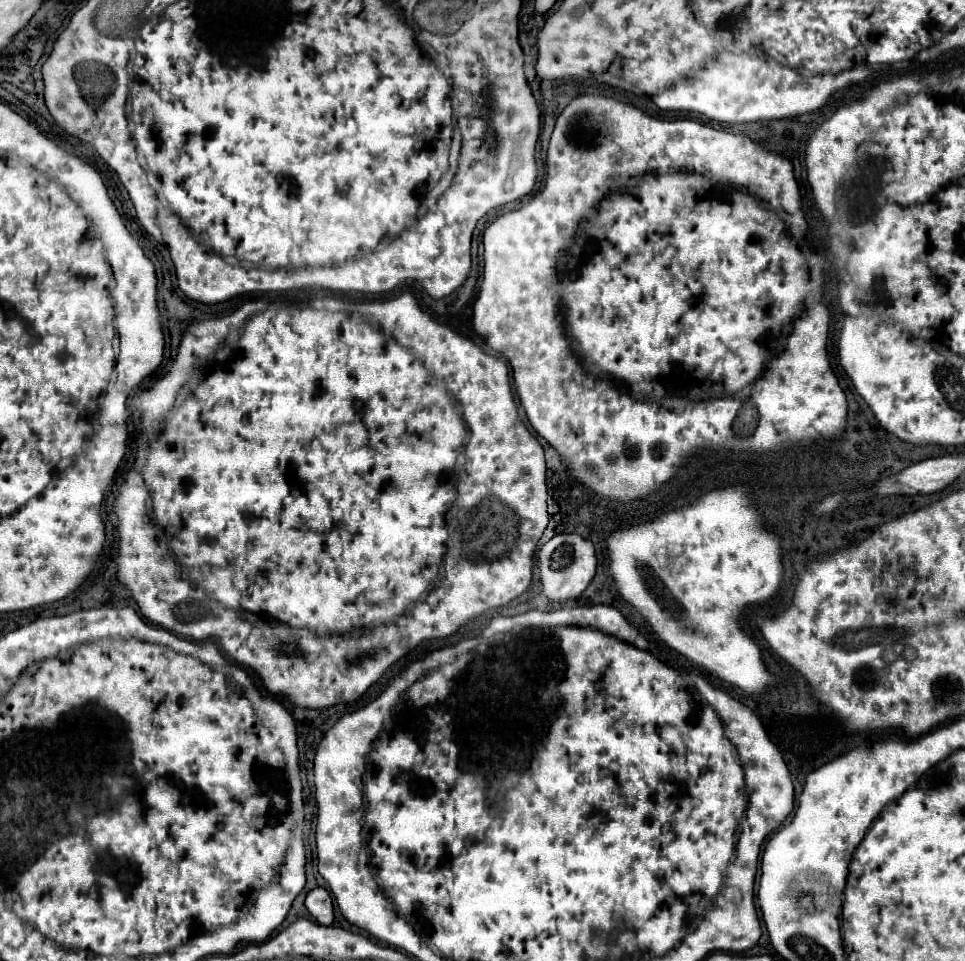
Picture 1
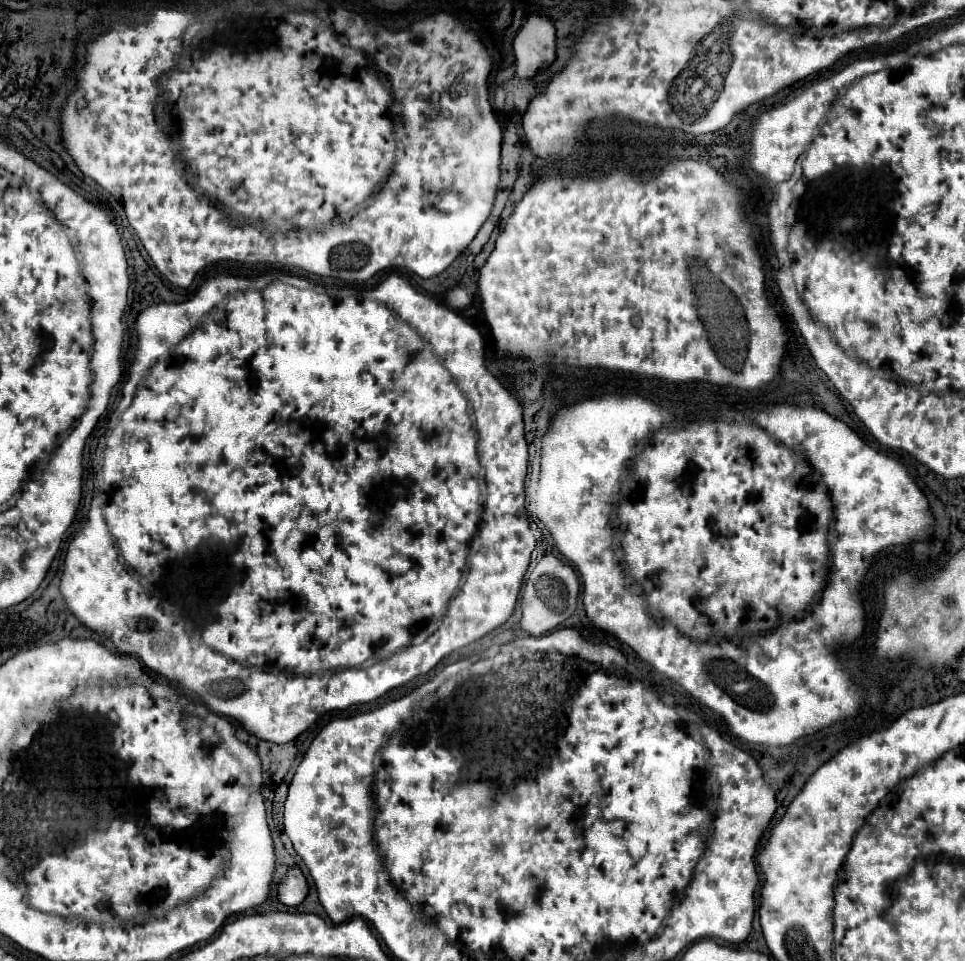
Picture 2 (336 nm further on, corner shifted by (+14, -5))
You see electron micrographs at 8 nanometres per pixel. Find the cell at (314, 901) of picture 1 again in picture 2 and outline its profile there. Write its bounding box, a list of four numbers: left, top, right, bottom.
[276,867,308,907]

